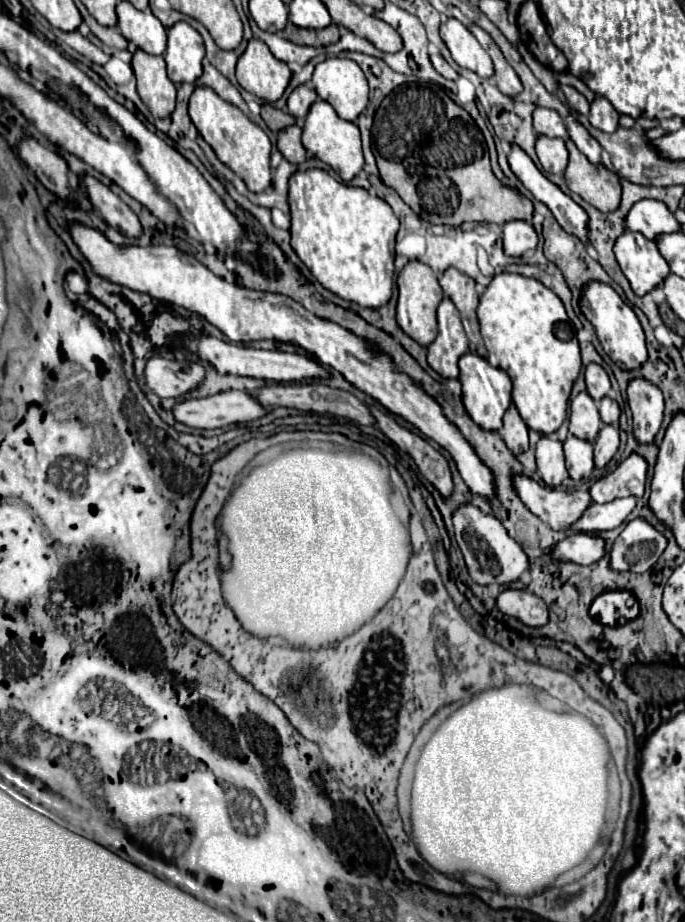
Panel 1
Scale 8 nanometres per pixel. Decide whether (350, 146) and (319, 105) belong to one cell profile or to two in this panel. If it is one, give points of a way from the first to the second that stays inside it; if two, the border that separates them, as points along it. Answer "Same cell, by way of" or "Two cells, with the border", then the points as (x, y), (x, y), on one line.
Same cell, by way of (328, 130)

